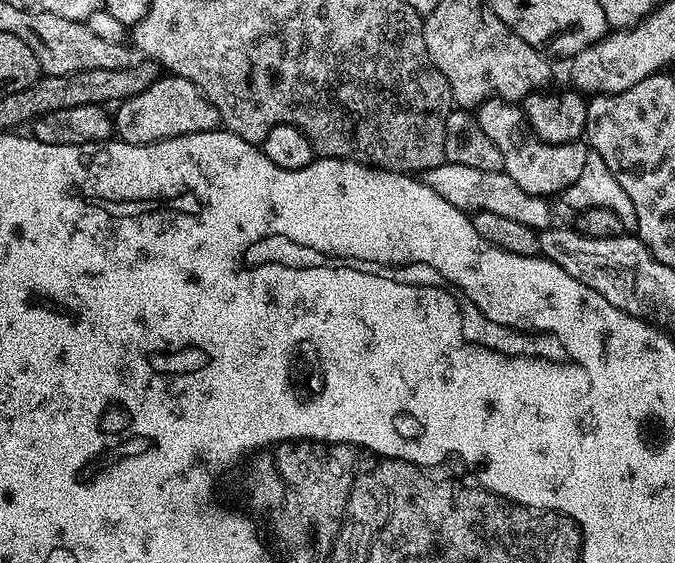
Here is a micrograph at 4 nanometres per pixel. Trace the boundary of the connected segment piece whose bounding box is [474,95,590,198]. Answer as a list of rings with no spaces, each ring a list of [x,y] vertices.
[[[491,95],[479,104],[474,115],[478,126],[482,126],[482,131],[502,154],[502,171],[514,178],[514,182],[518,182],[528,194],[552,198],[555,192],[557,195],[566,191],[582,174],[590,151],[587,143],[575,140],[569,144],[551,144],[539,140],[519,103]]]

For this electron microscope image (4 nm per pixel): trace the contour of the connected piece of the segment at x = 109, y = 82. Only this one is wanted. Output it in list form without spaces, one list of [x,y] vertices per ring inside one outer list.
[[[145,59],[122,70],[78,70],[74,74],[41,75],[40,79],[34,82],[34,86],[26,86],[26,90],[18,90],[18,94],[6,94],[8,112],[12,112],[12,116],[8,116],[5,133],[15,133],[23,129],[20,128],[23,124],[24,127],[31,125],[32,121],[50,110],[70,110],[70,106],[119,105],[122,100],[134,98],[134,94],[142,94],[142,90],[153,84],[161,72],[159,64]]]

